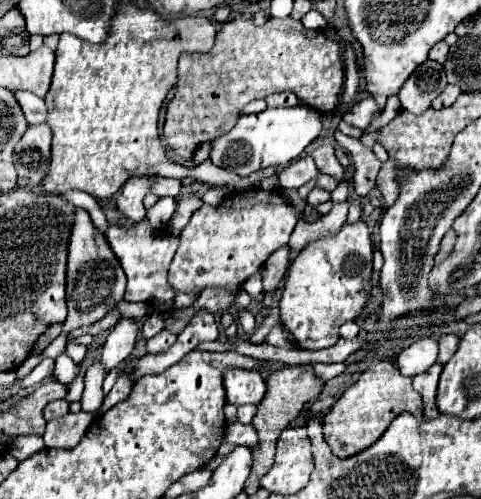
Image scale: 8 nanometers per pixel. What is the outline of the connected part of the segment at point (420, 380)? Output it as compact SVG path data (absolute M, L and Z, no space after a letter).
M432 364L426 372L414 376L414 390L420 392L424 398L424 416L434 418L438 416L438 406L436 406L436 388L438 388L438 378L442 372L442 364Z

